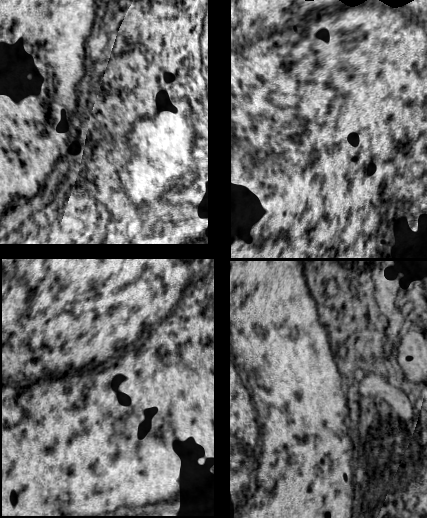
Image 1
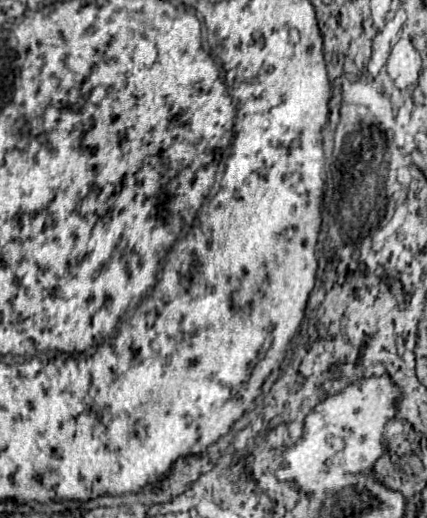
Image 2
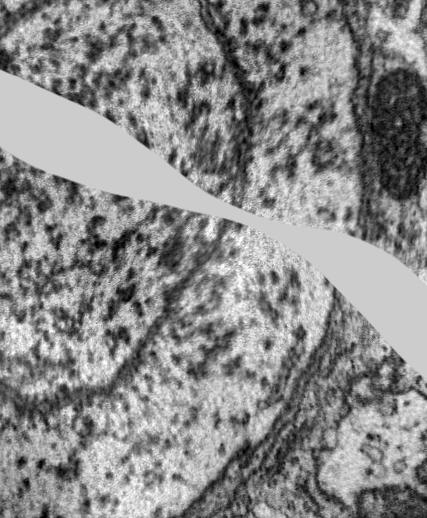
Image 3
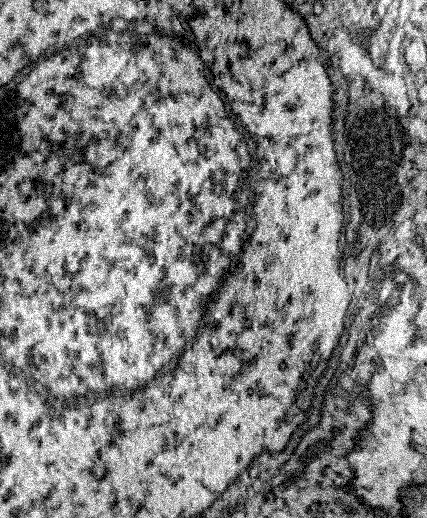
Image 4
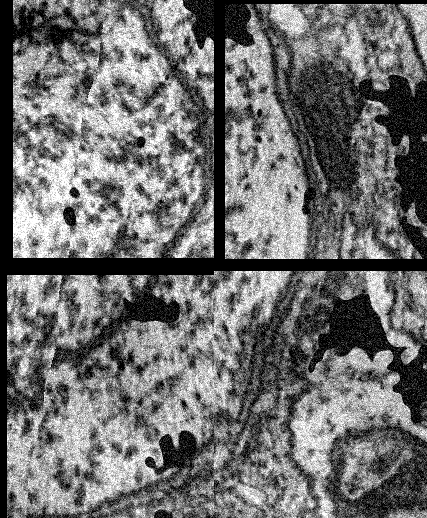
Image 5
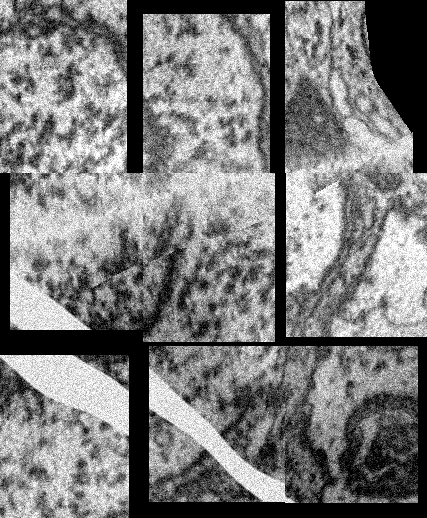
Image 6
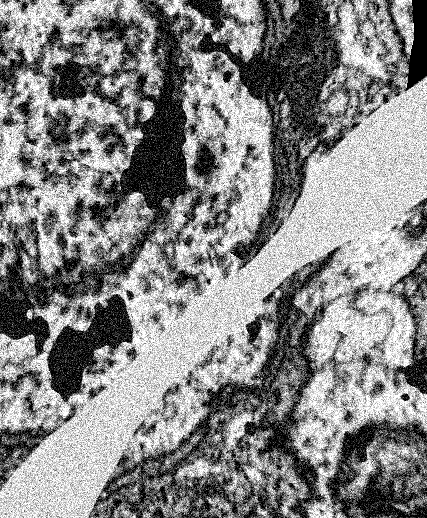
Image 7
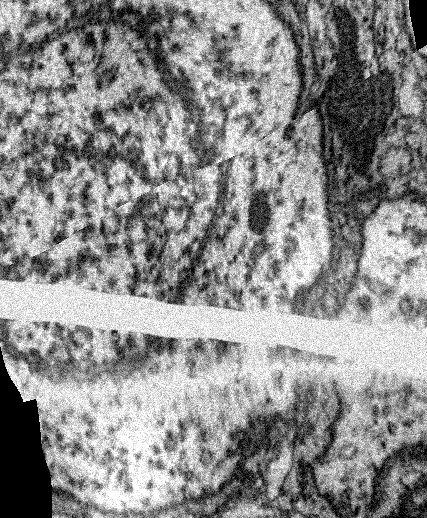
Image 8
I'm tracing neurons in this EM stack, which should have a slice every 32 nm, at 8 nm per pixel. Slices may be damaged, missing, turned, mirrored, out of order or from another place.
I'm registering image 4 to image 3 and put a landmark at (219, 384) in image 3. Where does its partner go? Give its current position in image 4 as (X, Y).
(241, 401)

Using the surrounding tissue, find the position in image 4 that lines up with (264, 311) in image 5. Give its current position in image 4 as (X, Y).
(324, 344)

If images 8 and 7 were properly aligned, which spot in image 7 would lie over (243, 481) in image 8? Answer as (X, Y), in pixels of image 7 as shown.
(203, 435)

